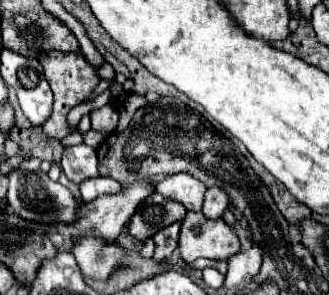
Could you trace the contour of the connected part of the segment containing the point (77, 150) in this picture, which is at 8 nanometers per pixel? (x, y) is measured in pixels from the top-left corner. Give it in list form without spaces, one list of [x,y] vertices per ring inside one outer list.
[[[77,144],[77,146],[65,148],[61,168],[67,174],[67,178],[73,180],[75,184],[81,184],[87,178],[99,176],[95,148],[89,148],[87,144]]]

